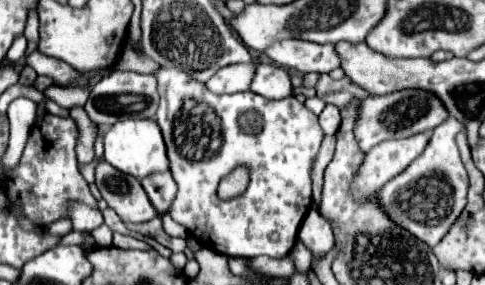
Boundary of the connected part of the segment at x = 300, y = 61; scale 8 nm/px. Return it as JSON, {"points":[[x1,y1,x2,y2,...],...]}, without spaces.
{"points":[[296,38,272,44,266,56,282,68,294,68,302,74,330,72,342,62,338,60,338,52,334,52,334,44,314,44]]}

